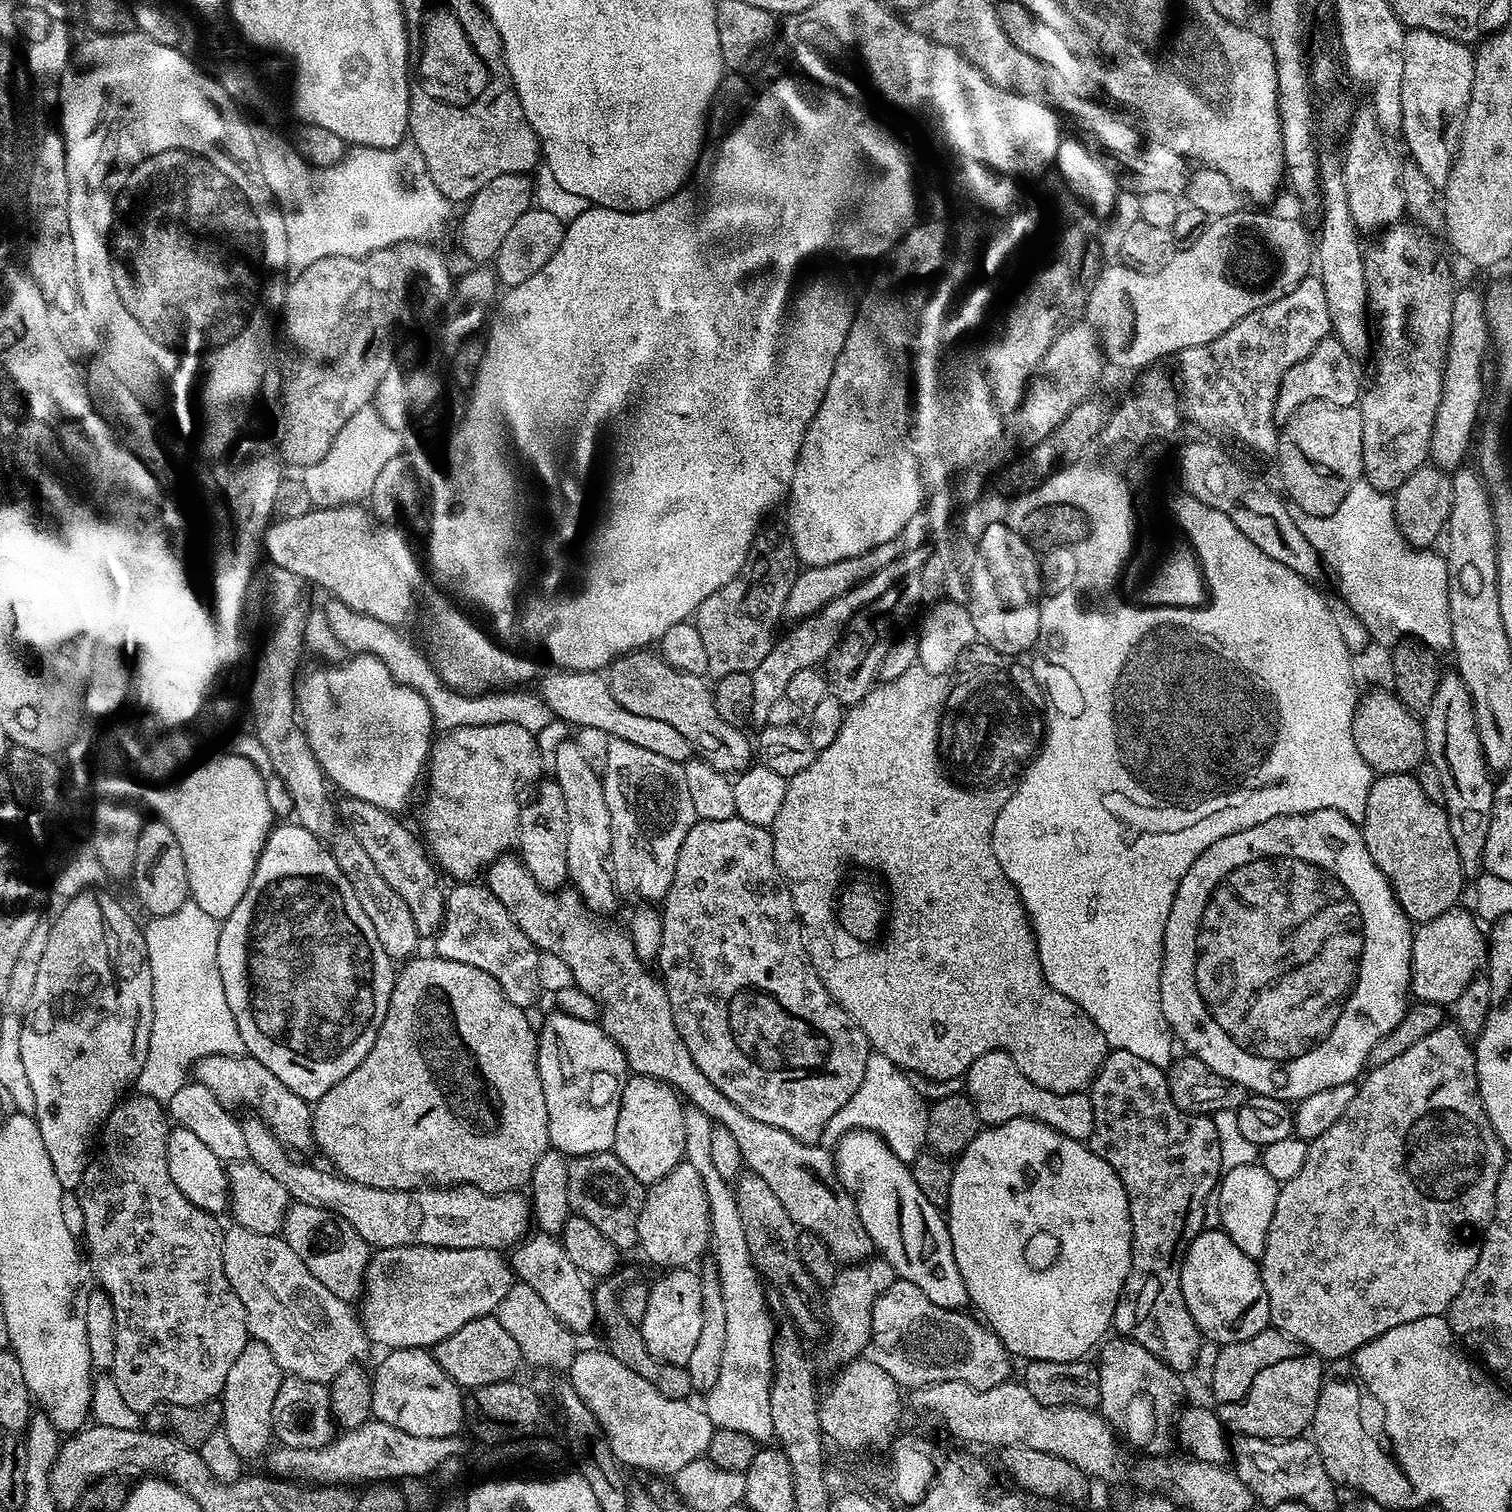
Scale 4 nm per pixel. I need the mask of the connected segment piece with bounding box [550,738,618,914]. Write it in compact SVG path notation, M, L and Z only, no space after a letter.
M572 738L564 740L562 746L558 746L550 772L566 801L566 866L571 887L575 888L592 913L612 912L616 908L618 893L616 884L612 881L610 867L612 831L603 779L590 768L589 762L581 756L575 739Z

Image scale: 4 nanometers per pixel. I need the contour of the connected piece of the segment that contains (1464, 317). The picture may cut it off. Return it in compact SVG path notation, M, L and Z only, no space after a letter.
M1457 287L1452 293L1450 338L1444 359L1442 398L1438 402L1438 414L1434 418L1434 430L1428 447L1431 463L1437 468L1455 470L1461 467L1467 461L1464 459L1468 456L1468 447L1474 444L1474 433L1478 428L1476 418L1480 414L1480 398L1484 394L1482 356L1487 346L1490 346L1484 297L1485 293L1476 288Z

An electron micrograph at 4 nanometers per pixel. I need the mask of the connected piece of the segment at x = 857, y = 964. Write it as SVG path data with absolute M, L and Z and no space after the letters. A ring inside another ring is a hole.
M917 662L898 678L877 683L876 687L871 688L866 694L866 698L862 698L862 702L851 705L844 713L842 730L838 730L834 742L817 752L810 766L806 766L806 770L787 777L786 798L782 798L782 807L778 809L778 818L774 818L770 831L774 846L774 862L784 876L784 882L792 895L796 916L800 919L804 949L808 951L808 957L822 986L826 986L834 1002L838 1002L838 1006L842 1006L842 1010L846 1010L846 1014L854 1018L856 1025L866 1034L869 1045L900 1069L922 1076L926 1080L955 1081L956 1076L963 1077L968 1067L978 1058L982 1058L982 1054L993 1048L1003 1048L1012 1055L1018 1070L1022 1070L1022 1074L1026 1074L1026 1078L1030 1078L1034 1086L1042 1086L1042 1090L1054 1090L1054 1094L1070 1094L1091 1089L1092 1080L1098 1074L1102 1062L1108 1057L1108 1043L1102 1030L1094 1026L1092 1019L1078 1005L1070 1002L1066 994L1058 994L1058 990L1054 990L1054 986L1046 982L1036 949L1036 936L1032 933L1032 923L1028 921L1028 911L1020 900L1018 890L1010 882L1010 878L1006 878L998 858L994 858L994 822L998 818L998 810L1006 806L1008 799L1000 796L1000 792L996 792L996 796L964 796L964 792L948 788L948 784L940 780L936 748L932 748L932 740L936 740L936 712L940 712L940 700L944 700L942 674L930 674L930 670L926 670ZM848 863L873 868L888 879L886 891L890 897L890 911L886 916L884 944L877 943L873 946L852 937L837 920L840 875L844 872L844 864Z

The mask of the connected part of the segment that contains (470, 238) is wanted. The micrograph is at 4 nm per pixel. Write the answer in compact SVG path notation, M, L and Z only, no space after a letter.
M498 174L498 178L486 182L482 190L475 192L467 201L464 217L460 220L460 248L472 262L492 262L498 254L498 246L510 234L514 222L522 218L534 204L534 180L531 175Z

